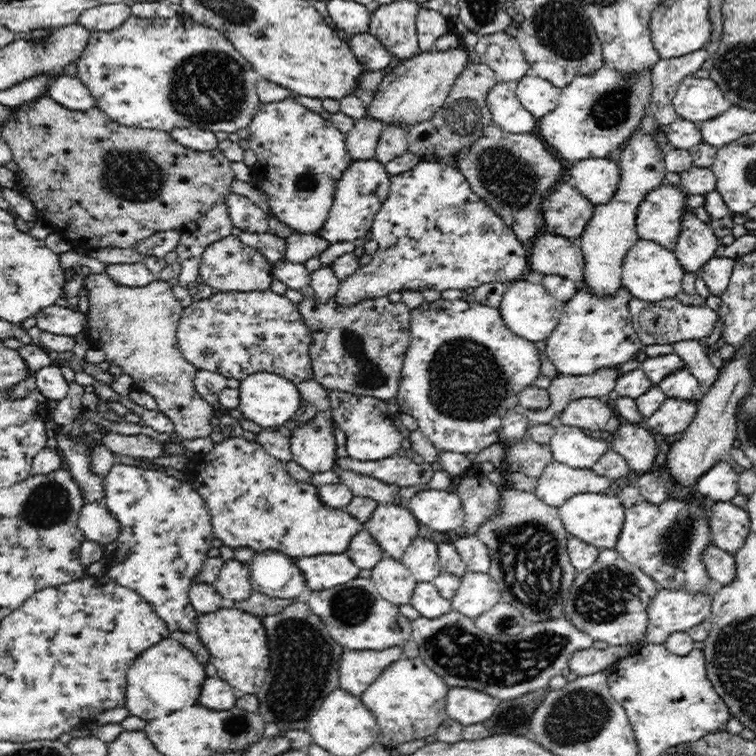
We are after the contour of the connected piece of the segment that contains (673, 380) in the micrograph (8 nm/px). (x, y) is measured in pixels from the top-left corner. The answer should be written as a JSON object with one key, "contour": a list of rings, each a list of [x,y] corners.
{"contour":[[[682,369],[666,376],[658,385],[666,398],[690,401],[696,403],[696,406],[706,394],[706,388],[698,382],[698,379],[688,369]]]}

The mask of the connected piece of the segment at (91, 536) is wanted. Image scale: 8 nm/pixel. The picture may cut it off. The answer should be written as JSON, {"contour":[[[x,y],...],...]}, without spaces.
{"contour":[[[103,503],[82,506],[77,525],[84,535],[84,540],[106,545],[118,538],[118,519]]]}

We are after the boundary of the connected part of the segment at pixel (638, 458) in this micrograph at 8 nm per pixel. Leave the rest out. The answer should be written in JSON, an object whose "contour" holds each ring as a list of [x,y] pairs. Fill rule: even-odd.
{"contour":[[[623,422],[612,433],[611,448],[621,454],[634,472],[644,473],[654,464],[658,456],[656,435],[638,428],[634,423]]]}

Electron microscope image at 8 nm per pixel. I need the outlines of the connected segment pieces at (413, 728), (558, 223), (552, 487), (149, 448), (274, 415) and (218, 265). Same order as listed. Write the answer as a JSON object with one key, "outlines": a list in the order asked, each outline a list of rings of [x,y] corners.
{"outlines":[[[[419,657],[394,662],[361,695],[362,703],[370,709],[378,721],[378,741],[393,751],[398,744],[426,739],[438,730],[449,716],[446,713],[446,698],[450,687],[442,677],[431,670]]],[[[571,182],[556,185],[542,206],[547,228],[570,240],[578,240],[590,226],[594,207]]],[[[552,461],[544,467],[542,474],[536,479],[535,495],[551,507],[559,507],[566,502],[571,496],[582,493],[604,494],[610,486],[612,479],[596,474],[593,469],[572,468],[568,465]]],[[[108,434],[102,436],[103,445],[110,451],[118,452],[122,456],[132,457],[138,460],[152,460],[162,456],[163,443],[150,436],[138,434],[137,436],[125,436],[124,434]]],[[[270,372],[250,374],[249,377],[241,380],[239,391],[239,409],[242,411],[243,418],[252,420],[258,426],[268,430],[276,426],[282,429],[282,425],[292,416],[300,413],[305,404],[297,383]]],[[[226,236],[209,244],[202,255],[199,276],[204,285],[216,288],[219,292],[251,292],[270,289],[273,280],[271,263],[258,250],[246,246],[239,237]]]]}

